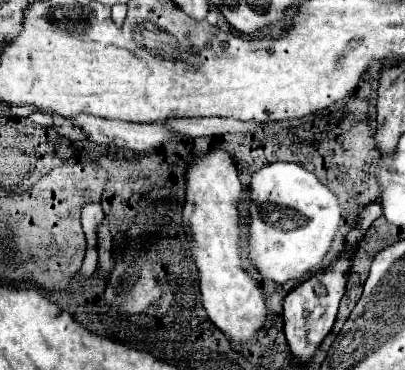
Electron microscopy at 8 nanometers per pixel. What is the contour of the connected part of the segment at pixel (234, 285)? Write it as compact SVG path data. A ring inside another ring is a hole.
M212 149L206 155L194 155L186 181L186 197L192 199L186 239L190 241L190 251L200 271L202 303L210 321L230 341L248 343L264 329L268 309L262 285L250 277L240 257L240 197L244 187L238 179L232 157L222 149Z

